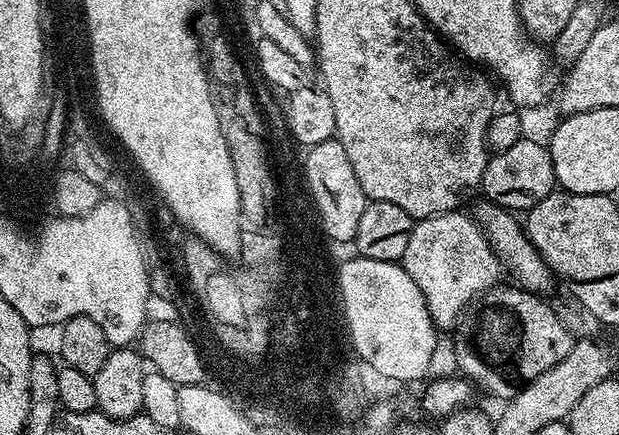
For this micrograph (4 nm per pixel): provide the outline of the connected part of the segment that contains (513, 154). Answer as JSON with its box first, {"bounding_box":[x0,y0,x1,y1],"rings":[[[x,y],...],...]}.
{"bounding_box":[479,139,557,211],"rings":[[[522,139],[514,143],[514,147],[506,147],[506,151],[489,156],[479,188],[484,189],[491,204],[509,211],[527,211],[542,203],[542,199],[546,199],[546,195],[550,195],[557,188],[554,163],[550,159],[547,144],[543,140],[528,140]]]}

